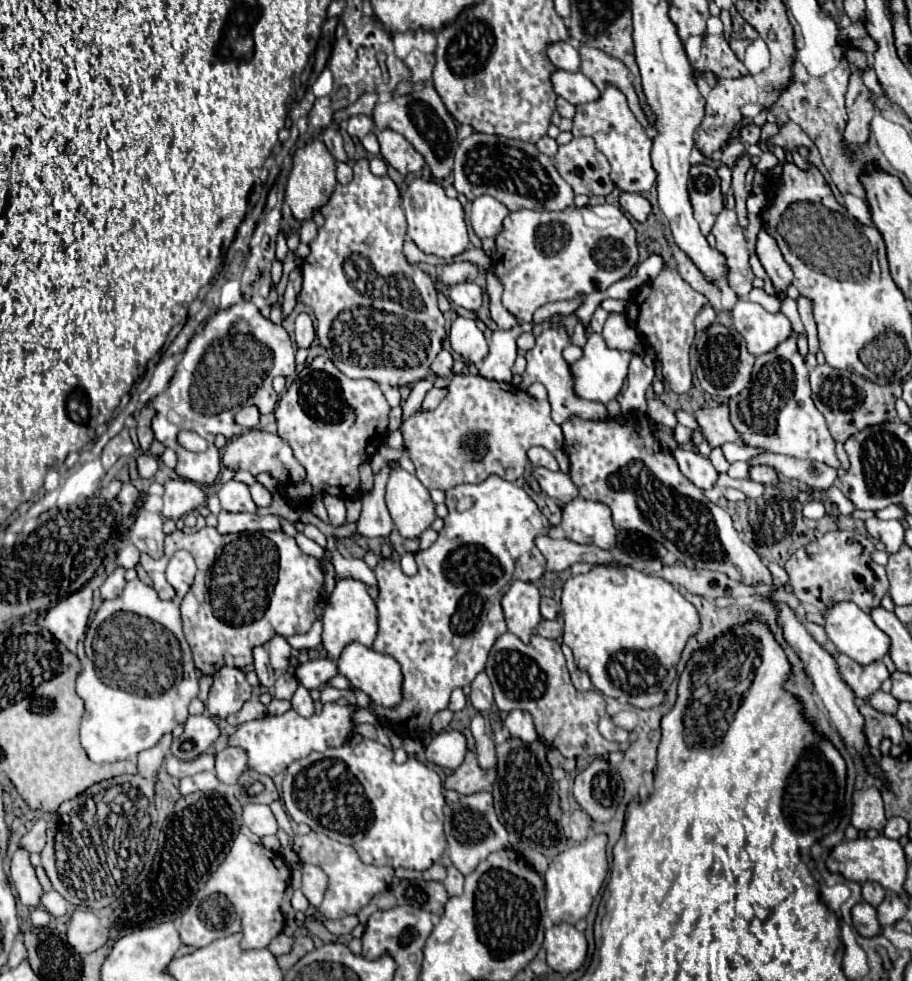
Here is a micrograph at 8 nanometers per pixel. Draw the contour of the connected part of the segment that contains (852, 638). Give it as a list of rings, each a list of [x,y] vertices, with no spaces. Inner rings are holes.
[[[843,601],[843,603],[837,603],[831,609],[827,609],[825,633],[835,643],[839,653],[849,655],[859,665],[869,665],[869,663],[881,661],[889,653],[889,645],[891,645],[891,639],[873,623],[873,619],[851,601]]]

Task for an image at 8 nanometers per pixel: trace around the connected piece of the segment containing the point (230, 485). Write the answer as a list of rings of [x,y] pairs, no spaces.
[[[231,479],[219,489],[217,495],[221,499],[223,511],[231,511],[231,513],[239,513],[239,511],[255,513],[257,511],[257,505],[251,501],[251,493],[249,493],[249,487],[245,483]]]

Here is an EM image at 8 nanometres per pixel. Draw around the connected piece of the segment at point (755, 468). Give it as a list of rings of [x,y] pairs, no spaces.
[[[749,465],[749,477],[751,477],[753,481],[765,483],[765,485],[777,483],[775,471],[773,471],[771,467],[767,467],[767,465]]]

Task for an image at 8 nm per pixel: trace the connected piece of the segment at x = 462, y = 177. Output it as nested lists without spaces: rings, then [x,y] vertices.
[[[473,133],[463,139],[455,153],[455,189],[469,201],[479,195],[491,195],[501,201],[509,211],[519,209],[545,209],[563,211],[573,205],[573,189],[557,173],[549,155],[539,153],[533,143],[515,141],[499,135]]]

